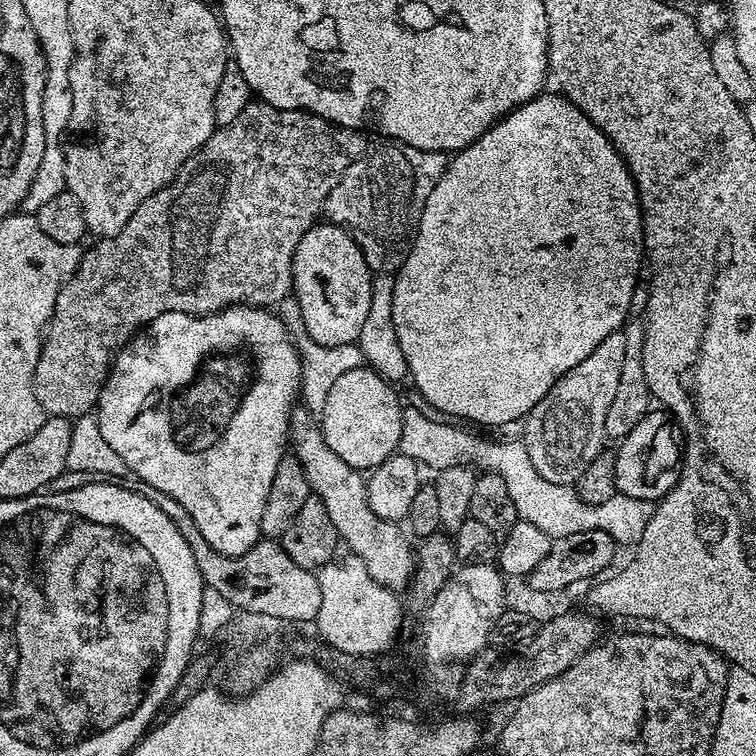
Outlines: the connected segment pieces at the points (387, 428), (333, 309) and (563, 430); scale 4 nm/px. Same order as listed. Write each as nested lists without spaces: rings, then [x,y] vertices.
[[[367,365],[343,373],[330,386],[320,413],[321,432],[330,450],[351,468],[361,472],[373,470],[399,449],[404,404],[393,388]]]
[[[317,222],[310,230],[306,230],[306,234],[302,234],[302,242],[298,242],[298,250],[294,250],[291,295],[295,296],[302,310],[302,322],[307,339],[322,346],[356,344],[362,334],[366,314],[370,310],[373,275],[366,266],[366,258],[362,258],[358,242],[354,242],[354,238],[345,228],[331,222]]]
[[[623,331],[610,334],[610,338],[602,338],[602,342],[598,342],[598,346],[594,346],[594,350],[590,350],[590,354],[586,354],[586,358],[582,358],[582,362],[578,362],[578,366],[574,366],[574,370],[566,373],[550,389],[546,398],[542,398],[542,402],[538,402],[538,406],[534,406],[534,410],[530,410],[524,417],[522,443],[526,446],[526,454],[530,458],[534,470],[538,470],[538,474],[542,474],[542,478],[546,478],[546,482],[575,485],[582,470],[586,470],[586,466],[590,466],[590,462],[594,462],[594,458],[598,458],[598,454],[605,451],[606,410],[610,410],[610,402],[618,391],[622,362],[625,358],[626,338]]]

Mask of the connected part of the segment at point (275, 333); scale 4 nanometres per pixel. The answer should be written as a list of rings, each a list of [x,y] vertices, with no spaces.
[[[233,304],[220,312],[211,312],[208,316],[191,316],[181,312],[167,312],[154,322],[150,322],[143,330],[136,333],[121,348],[112,368],[108,372],[108,381],[100,392],[100,402],[94,415],[102,426],[102,434],[110,447],[126,462],[129,473],[142,482],[150,482],[154,490],[162,490],[162,494],[170,494],[181,506],[186,506],[194,518],[194,526],[202,530],[202,538],[227,556],[246,554],[262,537],[262,509],[266,507],[266,494],[270,494],[270,482],[274,482],[274,470],[278,470],[278,462],[286,455],[290,444],[290,425],[294,405],[300,395],[300,355],[296,349],[296,341],[286,330],[275,311],[258,308],[250,304]]]

